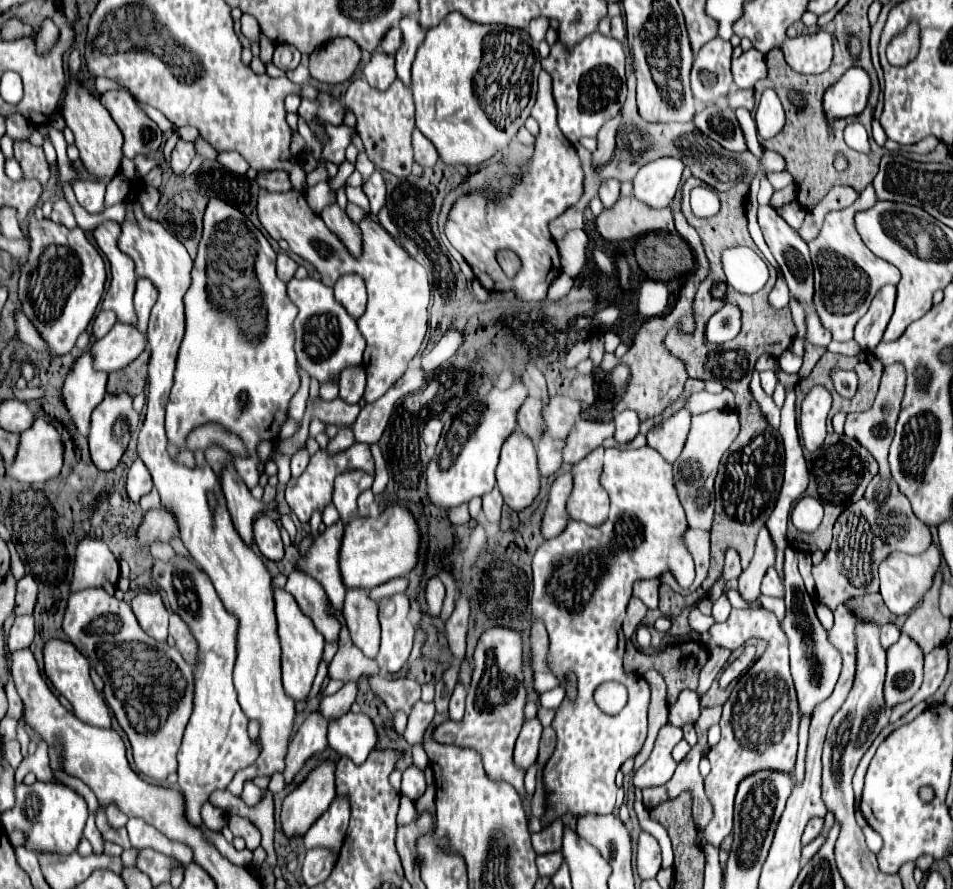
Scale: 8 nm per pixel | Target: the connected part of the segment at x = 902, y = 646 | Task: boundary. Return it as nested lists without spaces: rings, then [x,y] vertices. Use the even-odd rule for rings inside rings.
[[[907,635],[889,647],[887,651],[887,681],[885,681],[885,701],[891,709],[893,705],[907,701],[921,687],[923,681],[923,651]]]

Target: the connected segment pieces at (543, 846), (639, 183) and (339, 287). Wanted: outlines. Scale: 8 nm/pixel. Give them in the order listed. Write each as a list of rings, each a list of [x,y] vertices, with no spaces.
[[[561,819],[553,821],[547,829],[543,829],[543,831],[539,831],[539,833],[533,833],[533,835],[531,835],[535,853],[561,851],[561,839],[563,839],[563,823],[561,823]]]
[[[661,157],[643,165],[633,179],[635,199],[653,209],[667,207],[681,185],[681,173],[683,163],[677,157]]]
[[[359,275],[339,277],[333,289],[335,289],[335,299],[347,309],[347,313],[353,319],[359,319],[365,313],[367,293],[365,293],[365,281]]]

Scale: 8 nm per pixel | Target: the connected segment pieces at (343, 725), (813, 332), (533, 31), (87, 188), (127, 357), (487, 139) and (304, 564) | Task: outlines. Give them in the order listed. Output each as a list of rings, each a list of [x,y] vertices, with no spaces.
[[[349,711],[341,719],[329,723],[327,743],[339,757],[347,757],[355,765],[361,765],[377,745],[377,731],[367,715],[355,715]]]
[[[811,305],[805,307],[805,325],[807,325],[807,333],[805,333],[805,341],[811,345],[821,345],[827,347],[831,343],[829,339],[829,331],[825,331],[817,319],[817,313],[813,311]]]
[[[545,17],[531,19],[531,23],[529,23],[529,35],[531,35],[531,39],[533,39],[535,43],[539,43],[539,41],[543,41],[543,39],[545,39],[547,29],[549,29],[549,23],[547,23],[547,19],[545,19]]]
[[[101,179],[93,181],[77,181],[73,185],[75,197],[83,209],[89,213],[105,211],[105,183]]]
[[[117,323],[103,339],[91,343],[89,353],[93,355],[93,369],[113,373],[127,367],[145,349],[145,333],[137,327]]]
[[[453,11],[453,13],[449,13],[439,25],[435,25],[435,27],[431,27],[427,33],[425,33],[425,41],[419,45],[419,49],[417,49],[417,53],[415,53],[415,59],[413,59],[413,65],[411,65],[411,91],[413,91],[413,99],[415,99],[415,123],[417,123],[417,129],[435,145],[435,149],[439,151],[439,157],[445,161],[445,163],[453,163],[453,165],[459,165],[459,163],[463,163],[463,165],[481,165],[481,163],[485,163],[487,159],[491,159],[495,153],[499,153],[499,151],[503,151],[507,145],[509,145],[509,141],[515,137],[515,133],[518,133],[519,129],[525,124],[525,121],[531,114],[531,110],[536,102],[536,96],[538,91],[538,77],[537,77],[537,87],[533,85],[533,91],[531,91],[531,95],[529,97],[529,103],[527,104],[525,111],[522,111],[520,116],[510,125],[507,125],[507,129],[499,129],[499,127],[495,127],[491,121],[489,121],[489,117],[485,115],[485,111],[481,109],[481,105],[479,105],[479,101],[477,101],[477,97],[475,97],[475,89],[473,89],[473,77],[475,77],[475,73],[477,73],[477,69],[481,67],[481,57],[483,57],[483,47],[481,47],[481,43],[483,43],[483,37],[487,35],[491,31],[490,25],[485,25],[481,23],[473,23],[473,21],[469,21],[467,17],[463,17],[461,13],[457,13],[457,11]]]
[[[337,521],[333,527],[327,527],[325,533],[319,533],[307,553],[297,559],[295,569],[313,577],[323,585],[331,605],[341,611],[345,599],[345,585],[339,577],[339,547],[341,547],[343,523]]]

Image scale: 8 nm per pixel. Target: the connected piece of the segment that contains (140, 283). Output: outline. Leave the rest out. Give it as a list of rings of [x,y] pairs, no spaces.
[[[145,277],[137,279],[137,291],[135,291],[135,311],[139,317],[139,329],[145,331],[147,329],[147,319],[149,319],[149,311],[153,309],[153,303],[157,299],[157,289],[153,287],[153,283]]]

